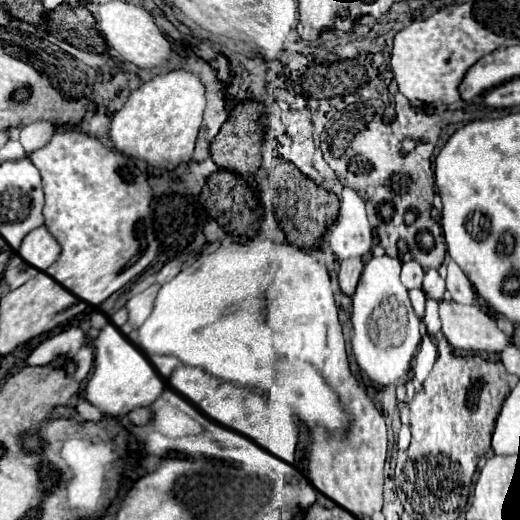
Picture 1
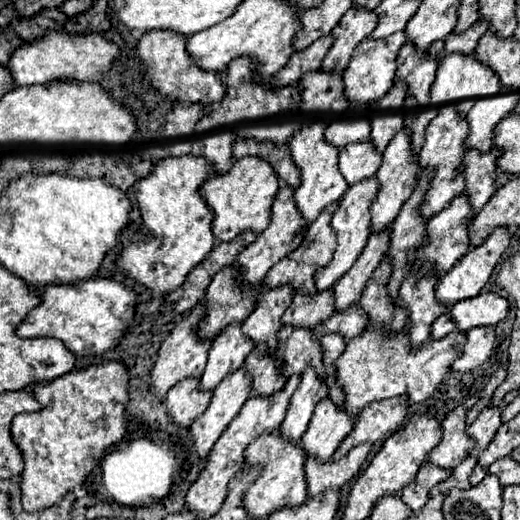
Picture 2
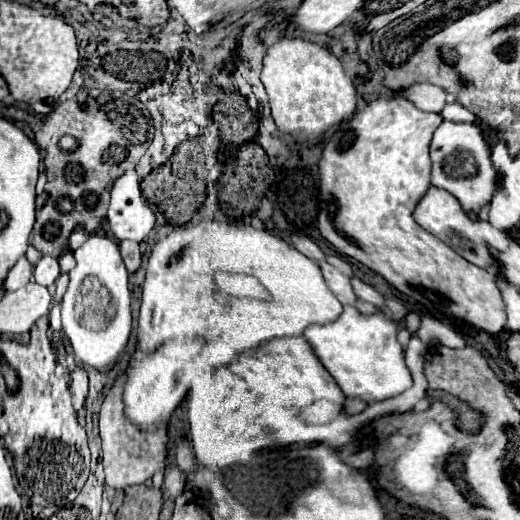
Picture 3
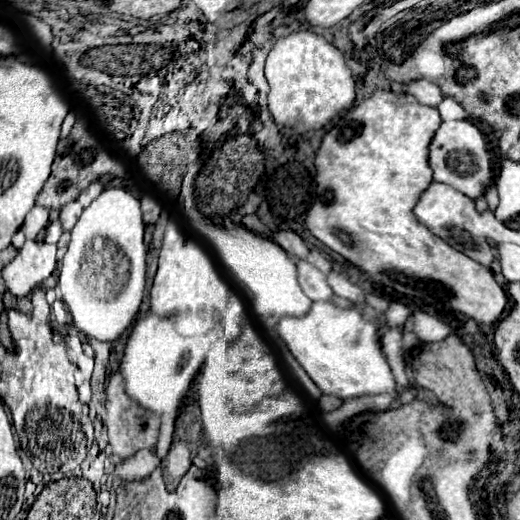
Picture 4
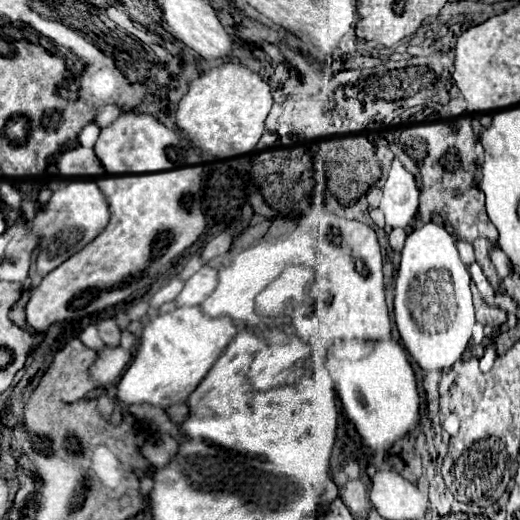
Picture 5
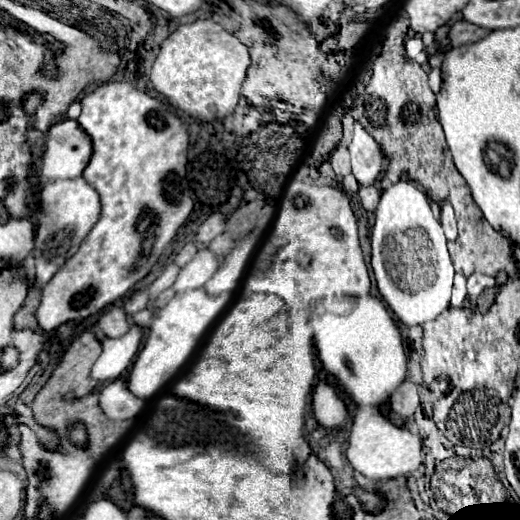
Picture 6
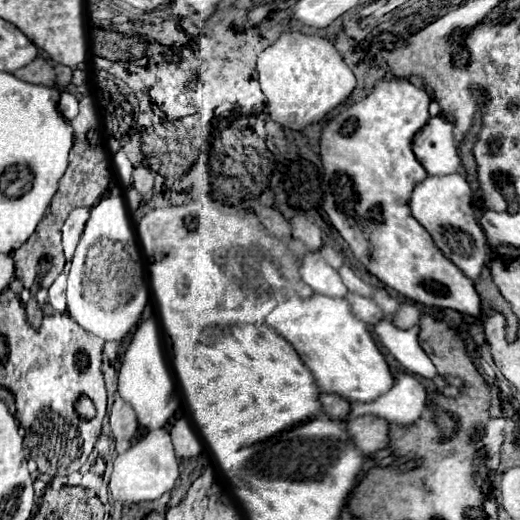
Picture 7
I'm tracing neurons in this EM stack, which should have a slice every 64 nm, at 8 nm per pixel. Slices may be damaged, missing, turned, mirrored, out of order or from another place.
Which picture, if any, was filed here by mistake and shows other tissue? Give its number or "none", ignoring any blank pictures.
2

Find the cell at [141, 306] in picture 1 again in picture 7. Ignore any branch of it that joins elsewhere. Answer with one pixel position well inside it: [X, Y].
[314, 268]

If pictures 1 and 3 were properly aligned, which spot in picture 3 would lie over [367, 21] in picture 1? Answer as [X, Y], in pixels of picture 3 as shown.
[101, 10]

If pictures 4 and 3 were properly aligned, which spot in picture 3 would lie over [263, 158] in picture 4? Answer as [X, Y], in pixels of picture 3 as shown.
[271, 166]

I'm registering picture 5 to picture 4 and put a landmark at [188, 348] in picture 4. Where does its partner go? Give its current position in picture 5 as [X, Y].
[350, 374]

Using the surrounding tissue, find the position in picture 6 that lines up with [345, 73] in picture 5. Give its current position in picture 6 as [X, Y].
[334, 40]

